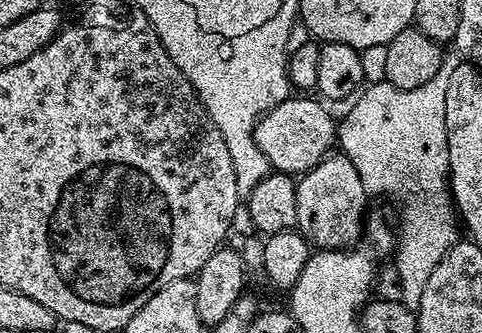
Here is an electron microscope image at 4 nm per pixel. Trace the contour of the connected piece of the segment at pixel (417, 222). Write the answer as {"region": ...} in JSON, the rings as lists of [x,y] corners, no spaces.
{"region":[[[386,45],[368,46],[361,49],[361,53],[364,62],[364,81],[367,85],[374,85],[371,88],[363,87],[349,105],[351,108],[347,110],[346,117],[337,125],[336,144],[341,155],[346,156],[348,162],[352,162],[352,166],[356,166],[356,174],[360,174],[360,182],[364,182],[366,193],[371,197],[387,196],[392,203],[398,204],[402,232],[400,228],[396,236],[398,253],[394,256],[394,264],[398,267],[398,284],[402,287],[400,299],[407,308],[417,309],[420,298],[424,294],[424,286],[428,286],[428,278],[432,270],[436,270],[440,258],[444,258],[446,251],[460,240],[458,236],[460,220],[456,215],[456,205],[450,190],[448,130],[444,118],[448,82],[452,78],[452,70],[456,70],[456,66],[460,63],[460,57],[457,51],[447,51],[443,55],[440,70],[436,70],[436,74],[429,82],[424,82],[424,86],[416,90],[399,88],[392,90],[389,84],[383,82],[386,78],[388,59]]]}

